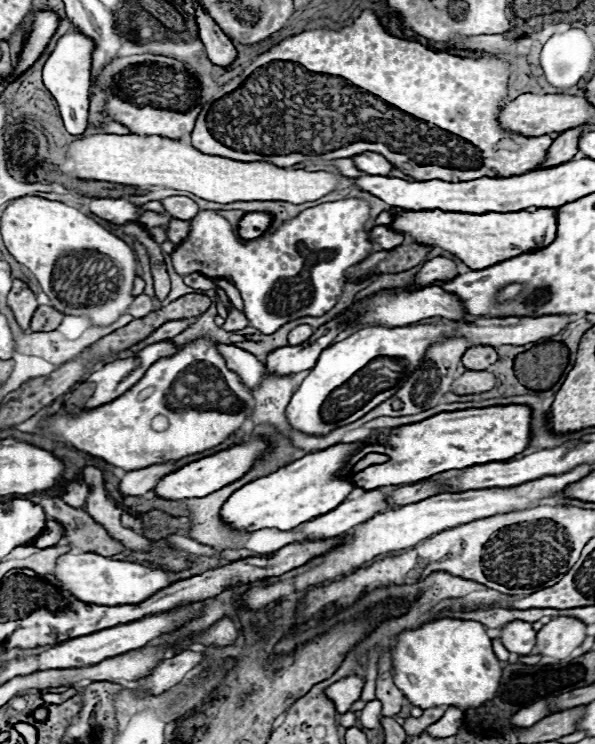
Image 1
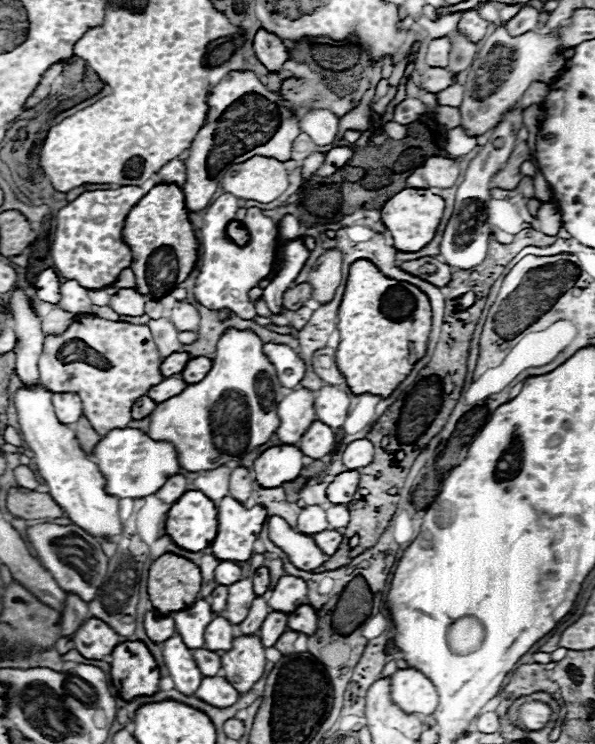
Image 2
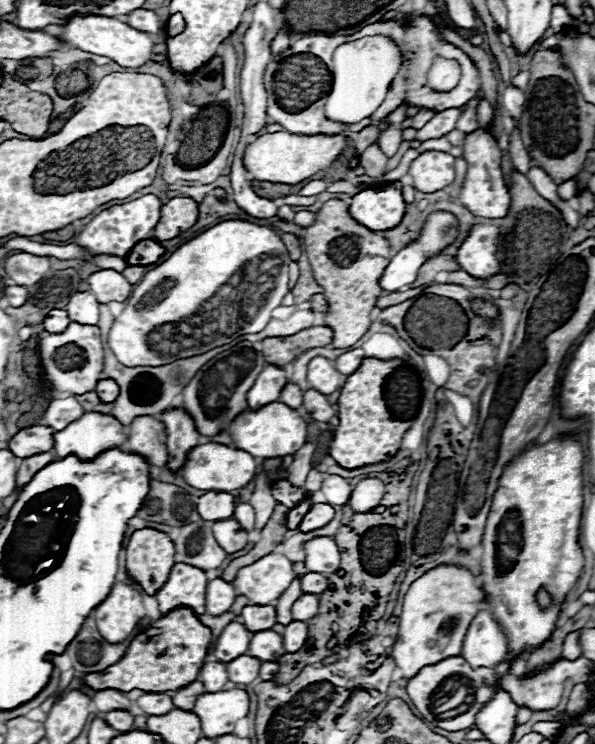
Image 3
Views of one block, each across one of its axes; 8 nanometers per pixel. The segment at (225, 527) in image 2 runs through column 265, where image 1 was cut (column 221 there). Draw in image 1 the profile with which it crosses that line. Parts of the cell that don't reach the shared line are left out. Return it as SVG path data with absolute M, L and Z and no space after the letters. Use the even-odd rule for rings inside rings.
M362 442L336 444L326 450L306 454L304 458L280 468L274 474L262 476L242 486L224 502L220 510L220 520L230 530L256 532L264 528L274 528L280 532L288 532L316 516L322 516L334 510L352 492L352 484L348 484L348 480L340 480L336 472L340 472L340 468L344 466L344 460L348 460L348 456L356 448L360 448L360 444Z

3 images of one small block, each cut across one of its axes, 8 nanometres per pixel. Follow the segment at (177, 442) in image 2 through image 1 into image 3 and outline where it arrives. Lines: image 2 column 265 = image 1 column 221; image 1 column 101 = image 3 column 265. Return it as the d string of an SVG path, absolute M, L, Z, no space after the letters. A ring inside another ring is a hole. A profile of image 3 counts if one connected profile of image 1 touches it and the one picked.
M270 402L264 408L252 412L246 410L240 414L228 428L236 448L246 450L254 458L276 458L276 456L288 456L294 454L306 440L306 422L298 414L298 410L282 404L282 402Z

